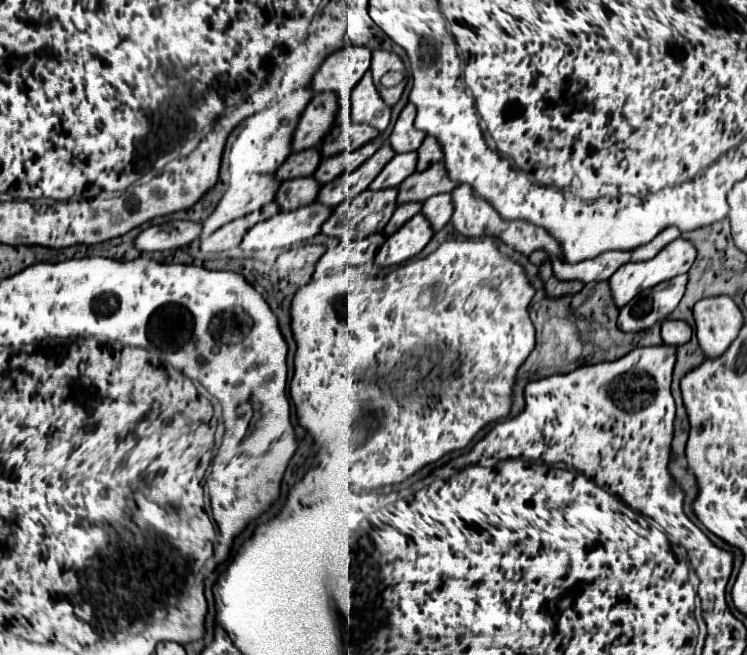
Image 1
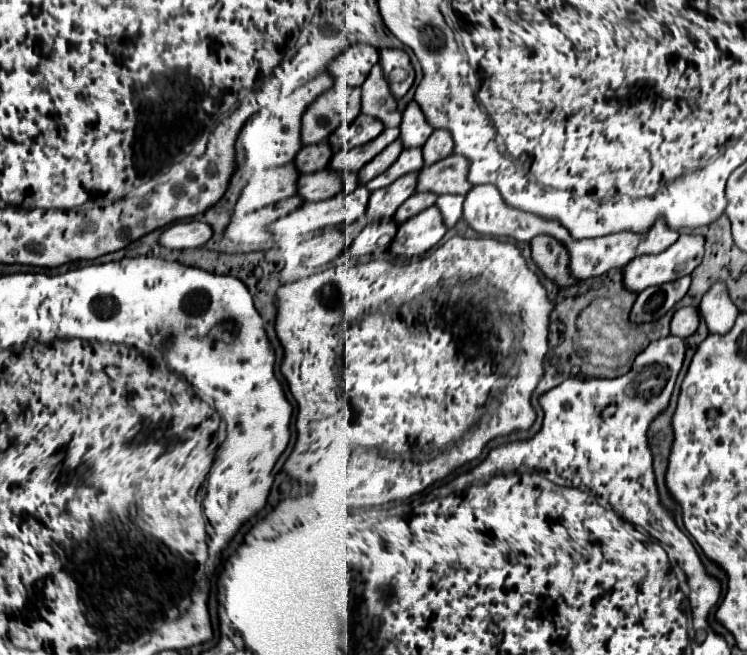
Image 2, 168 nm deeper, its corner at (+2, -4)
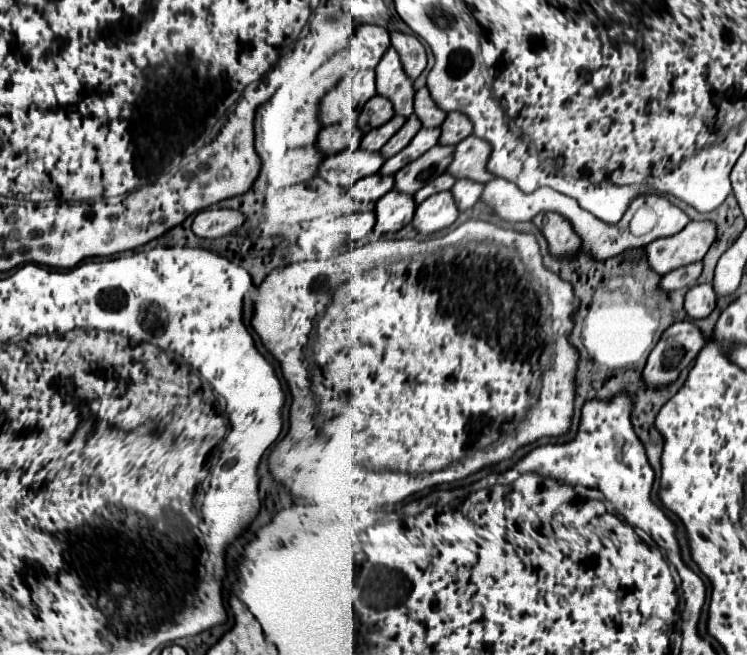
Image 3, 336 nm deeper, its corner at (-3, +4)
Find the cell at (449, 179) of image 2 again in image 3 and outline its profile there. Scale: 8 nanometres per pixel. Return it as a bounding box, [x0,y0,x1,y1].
[447,135,493,183]

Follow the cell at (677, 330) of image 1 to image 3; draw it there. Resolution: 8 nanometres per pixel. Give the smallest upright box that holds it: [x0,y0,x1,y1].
[683,283,717,319]

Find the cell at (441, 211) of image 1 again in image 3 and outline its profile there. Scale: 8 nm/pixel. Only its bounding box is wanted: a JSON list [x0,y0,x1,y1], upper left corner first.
[451,179,483,211]

